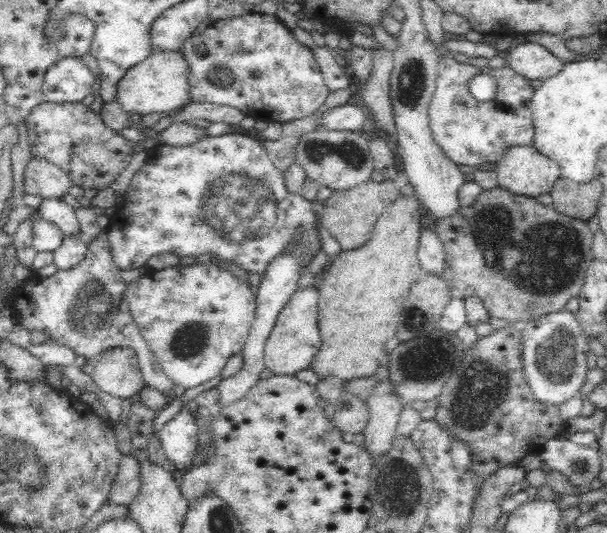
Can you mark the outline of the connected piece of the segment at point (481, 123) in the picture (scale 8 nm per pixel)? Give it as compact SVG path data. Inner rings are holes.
M447 51L439 58L436 90L428 106L428 120L432 137L438 141L443 152L453 163L478 166L485 162L500 162L511 147L530 146L534 138L534 117L530 100L535 92L530 79L522 76L507 64L501 68L487 68L498 80L500 87L494 100L478 102L470 96L468 81L483 71L469 63L454 59L454 53Z

